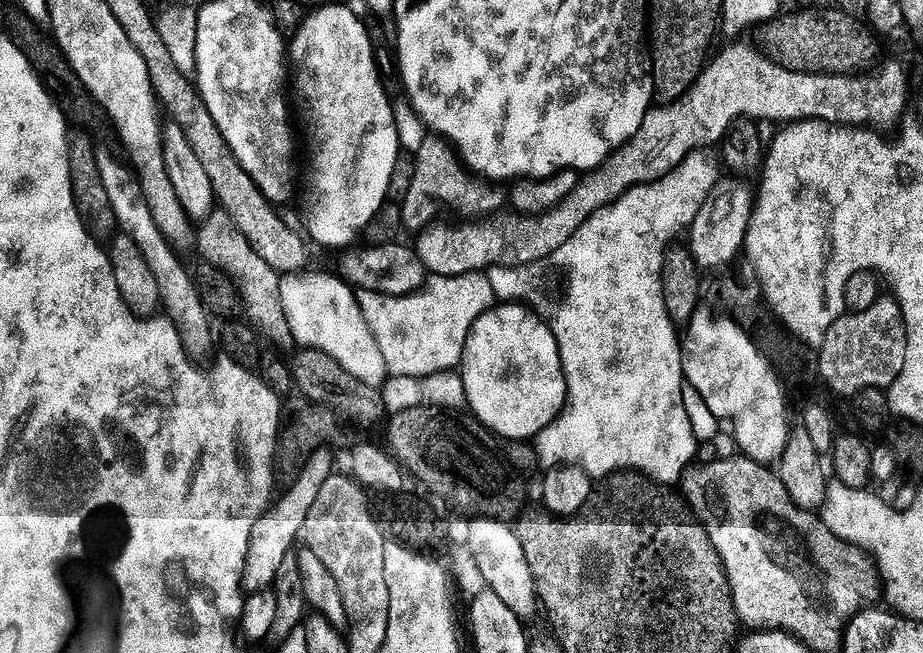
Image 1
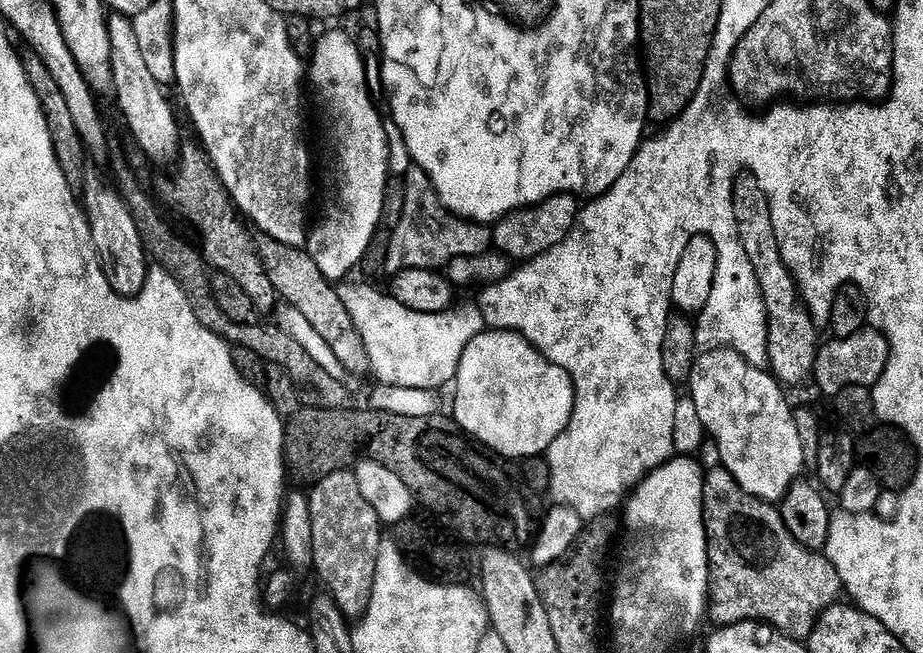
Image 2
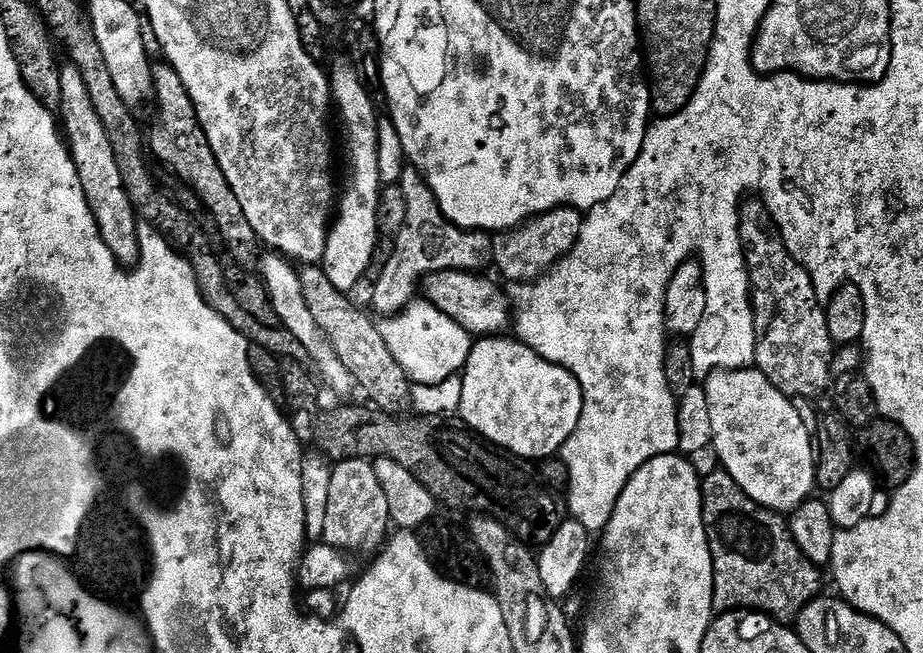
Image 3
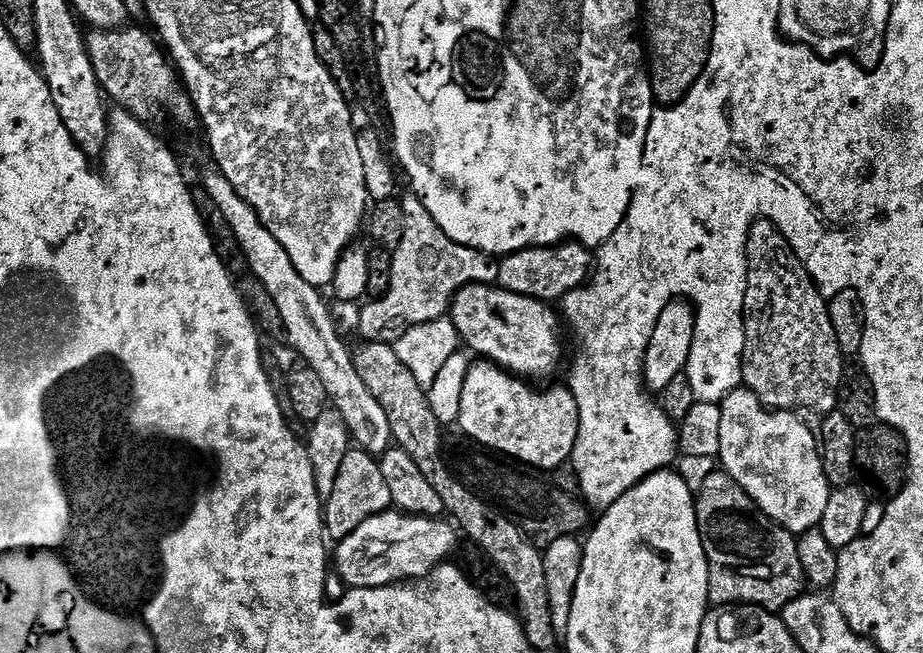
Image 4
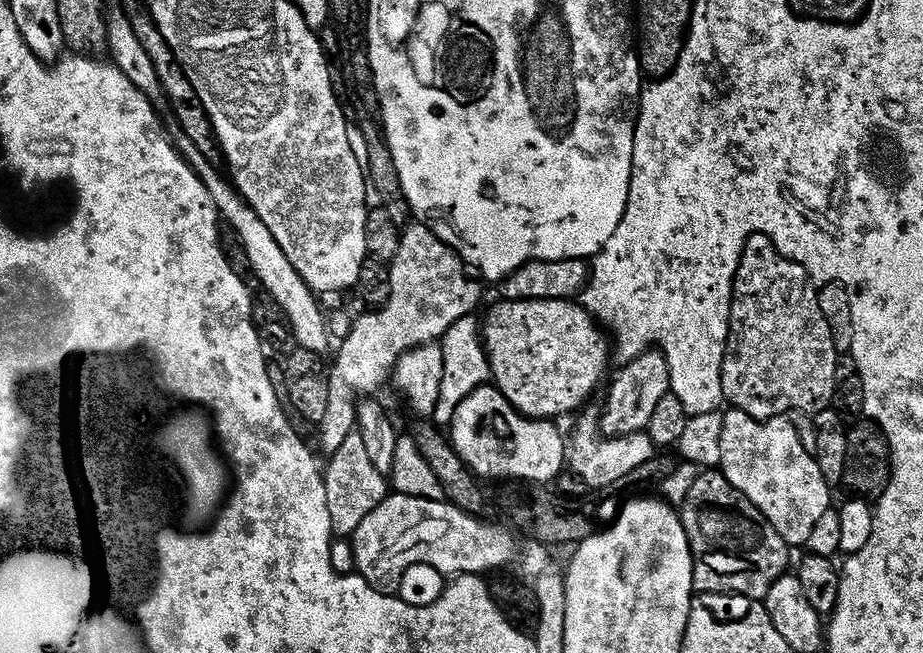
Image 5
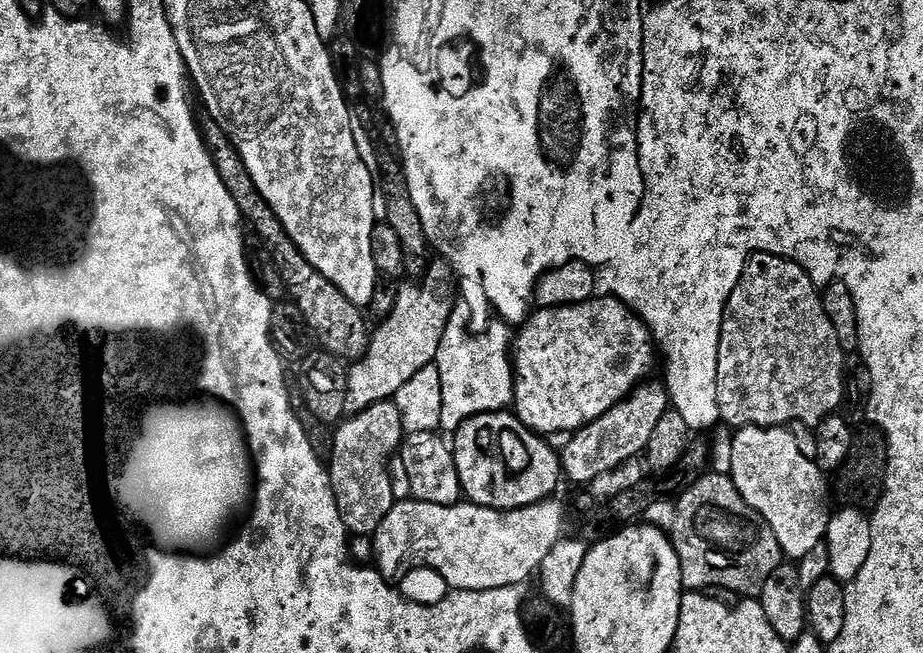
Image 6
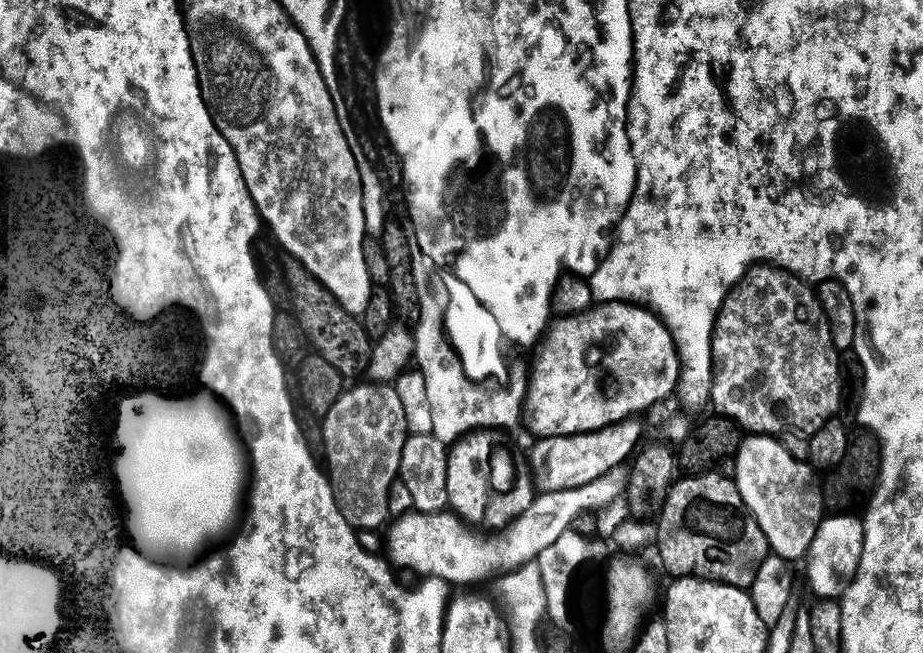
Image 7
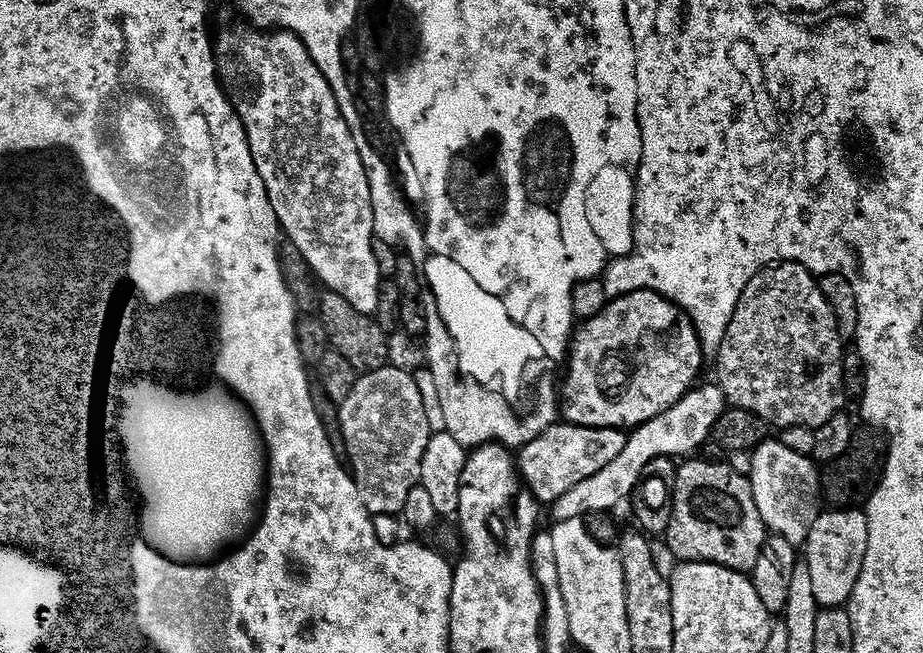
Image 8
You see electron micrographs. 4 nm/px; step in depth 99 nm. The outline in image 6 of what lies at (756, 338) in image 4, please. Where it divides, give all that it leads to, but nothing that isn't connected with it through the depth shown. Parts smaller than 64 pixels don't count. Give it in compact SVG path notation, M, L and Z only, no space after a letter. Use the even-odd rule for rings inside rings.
M761 255L753 259L750 264L750 276L752 272L752 284L756 287L756 293L752 296L752 308L749 312L740 309L739 295L733 294L728 300L728 305L724 307L724 317L722 318L721 344L718 346L718 410L721 421L732 430L742 428L779 428L781 426L792 426L797 420L800 424L815 426L820 421L833 415L837 411L836 407L844 404L844 378L846 375L846 353L841 350L838 338L834 334L834 326L830 326L830 318L826 318L826 310L821 293L817 285L812 283L812 279L805 274L802 268L792 263L791 260L784 259L783 256Z

